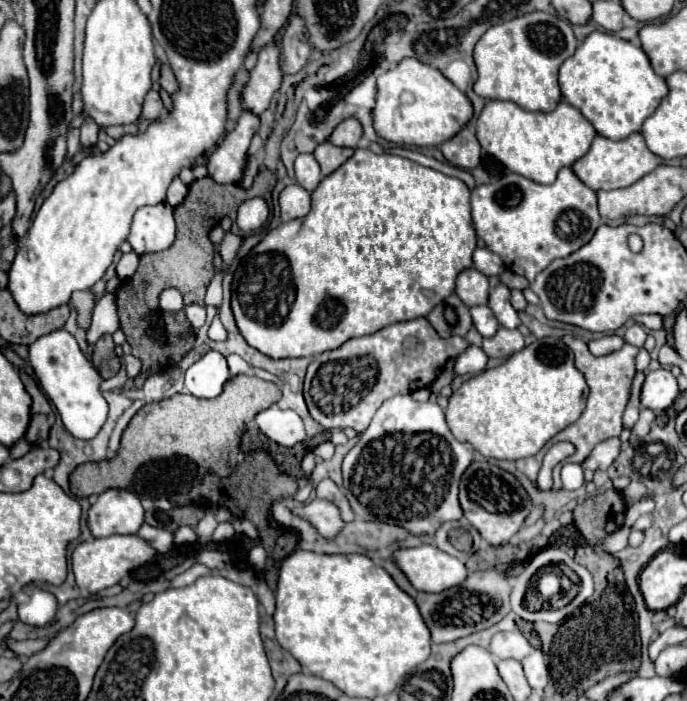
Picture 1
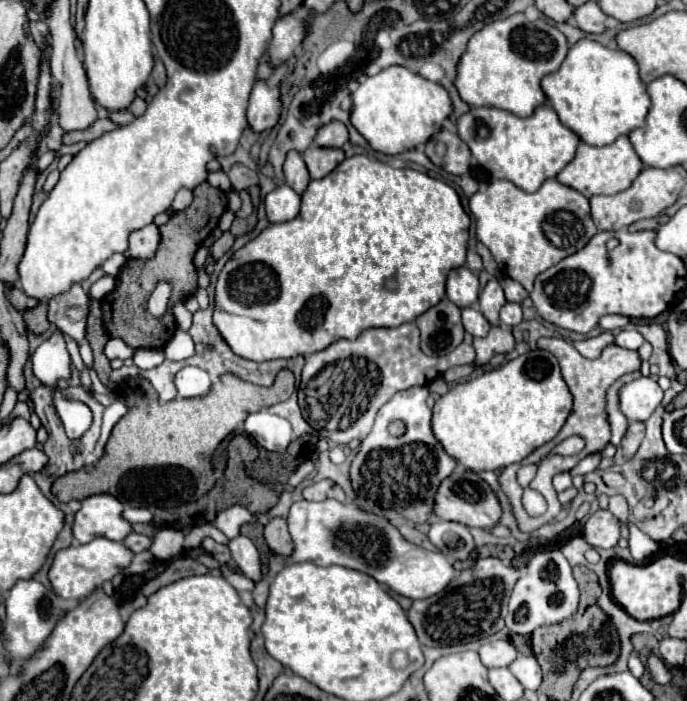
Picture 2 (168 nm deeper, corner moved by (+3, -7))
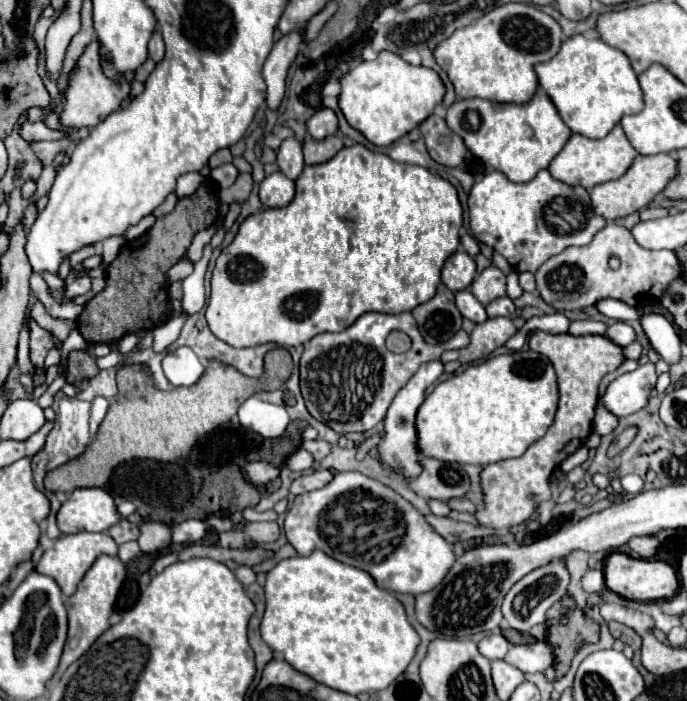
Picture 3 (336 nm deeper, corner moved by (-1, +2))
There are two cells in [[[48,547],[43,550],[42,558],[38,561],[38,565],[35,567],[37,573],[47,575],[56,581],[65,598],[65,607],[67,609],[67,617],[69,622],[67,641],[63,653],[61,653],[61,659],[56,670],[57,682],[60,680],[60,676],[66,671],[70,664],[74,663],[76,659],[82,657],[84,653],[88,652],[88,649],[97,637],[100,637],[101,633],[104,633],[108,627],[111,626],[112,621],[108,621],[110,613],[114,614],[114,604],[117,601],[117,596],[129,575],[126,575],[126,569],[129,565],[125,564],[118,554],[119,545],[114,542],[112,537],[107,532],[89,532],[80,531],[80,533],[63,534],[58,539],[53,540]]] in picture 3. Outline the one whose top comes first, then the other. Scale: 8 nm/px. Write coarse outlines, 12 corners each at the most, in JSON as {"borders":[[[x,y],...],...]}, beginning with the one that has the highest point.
{"borders":[[[107,532],[63,534],[37,573],[71,597],[99,555],[117,556]],[[99,555],[65,598],[69,628],[55,673],[111,626],[129,565]]]}

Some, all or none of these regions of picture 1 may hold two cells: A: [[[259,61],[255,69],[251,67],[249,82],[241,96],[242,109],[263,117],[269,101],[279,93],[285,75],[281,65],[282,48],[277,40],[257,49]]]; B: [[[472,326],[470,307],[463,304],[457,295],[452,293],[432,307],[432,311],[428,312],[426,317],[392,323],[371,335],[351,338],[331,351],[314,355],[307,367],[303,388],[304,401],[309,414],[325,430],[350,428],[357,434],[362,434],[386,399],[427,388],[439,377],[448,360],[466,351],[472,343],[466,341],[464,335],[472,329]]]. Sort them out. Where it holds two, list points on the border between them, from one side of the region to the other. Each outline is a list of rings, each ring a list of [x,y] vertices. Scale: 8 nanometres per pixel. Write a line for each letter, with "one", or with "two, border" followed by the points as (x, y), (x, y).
A: one
B: two, border (426, 317), (439, 337), (447, 338), (453, 334), (459, 334), (463, 337)

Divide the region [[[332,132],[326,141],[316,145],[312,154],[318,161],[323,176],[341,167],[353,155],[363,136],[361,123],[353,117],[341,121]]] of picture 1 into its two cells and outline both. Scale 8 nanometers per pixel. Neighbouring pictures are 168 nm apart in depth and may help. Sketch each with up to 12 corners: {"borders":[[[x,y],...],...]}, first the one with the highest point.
{"borders":[[[353,117],[341,121],[327,138],[354,150],[363,136]],[[326,140],[312,155],[326,176],[341,167],[354,149]]]}

